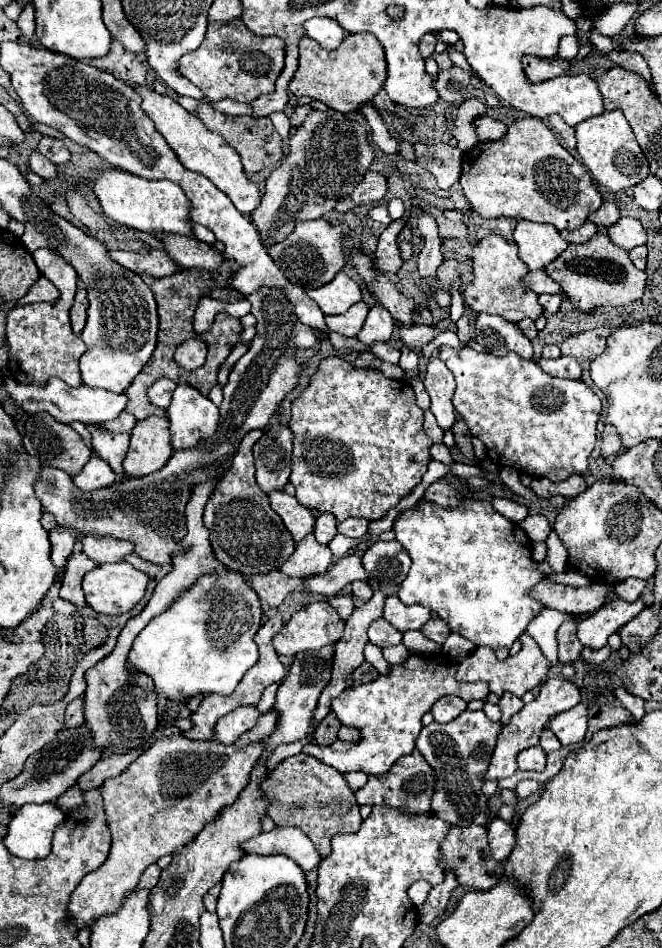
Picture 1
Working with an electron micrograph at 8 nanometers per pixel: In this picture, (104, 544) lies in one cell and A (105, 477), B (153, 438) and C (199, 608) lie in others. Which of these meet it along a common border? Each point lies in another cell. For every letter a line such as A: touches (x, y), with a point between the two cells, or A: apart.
A: apart
B: apart
C: apart

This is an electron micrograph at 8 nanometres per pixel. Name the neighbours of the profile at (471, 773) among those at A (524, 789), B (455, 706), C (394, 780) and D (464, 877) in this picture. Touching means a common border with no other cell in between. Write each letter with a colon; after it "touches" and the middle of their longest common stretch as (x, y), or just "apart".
A: apart
B: touches (451, 719)
C: touches (433, 775)
D: touches (468, 825)

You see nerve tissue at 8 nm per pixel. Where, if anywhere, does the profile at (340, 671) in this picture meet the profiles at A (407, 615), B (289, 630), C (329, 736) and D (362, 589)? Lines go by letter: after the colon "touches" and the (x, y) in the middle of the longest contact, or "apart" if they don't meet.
A: touches (383, 606)
B: touches (342, 633)
C: touches (324, 718)
D: touches (372, 592)

